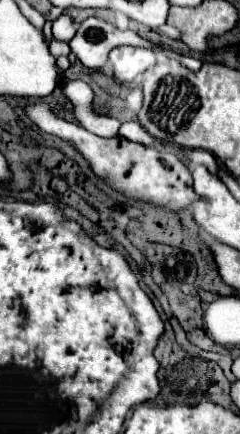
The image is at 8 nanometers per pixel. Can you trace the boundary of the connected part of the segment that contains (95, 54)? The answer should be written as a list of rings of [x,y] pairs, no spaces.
[[[86,18],[76,36],[70,40],[70,48],[76,54],[76,58],[92,70],[98,70],[106,64],[108,54],[116,46],[146,46],[152,48],[148,40],[144,40],[140,34],[132,30],[120,30],[114,24],[98,18]]]

